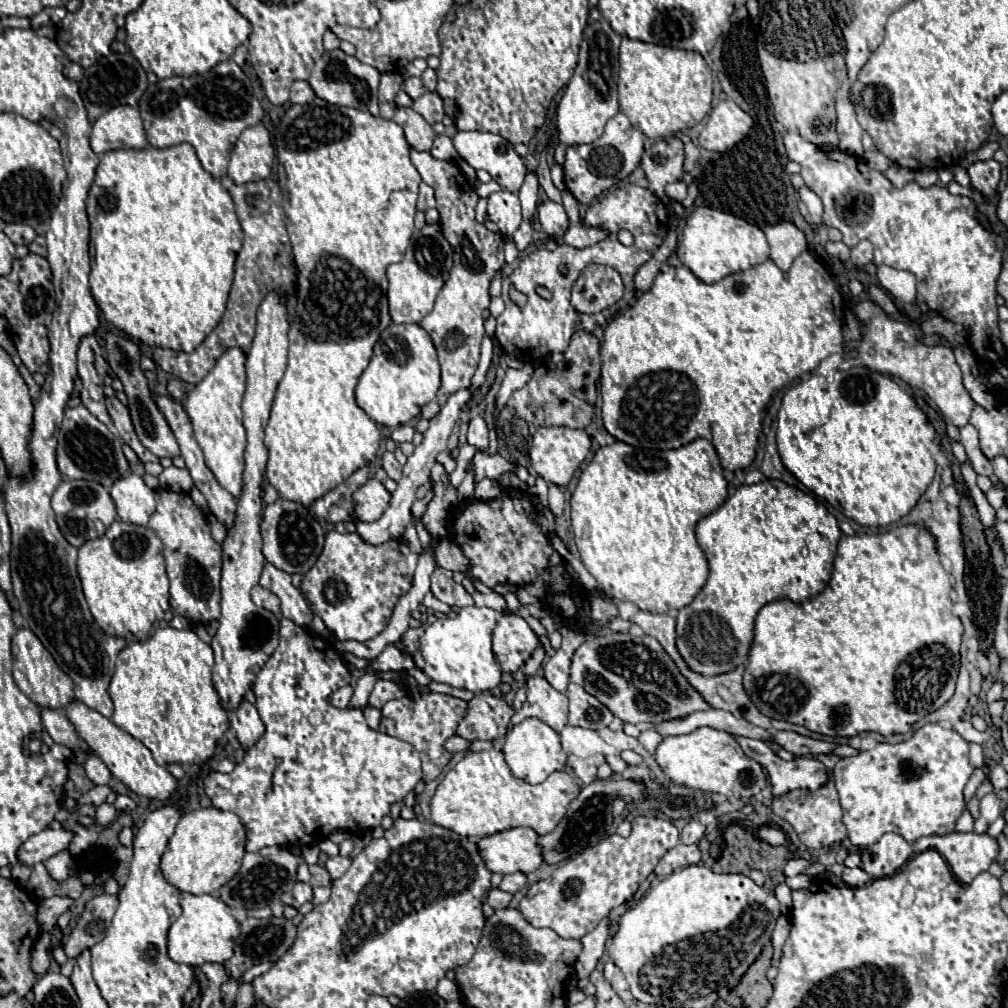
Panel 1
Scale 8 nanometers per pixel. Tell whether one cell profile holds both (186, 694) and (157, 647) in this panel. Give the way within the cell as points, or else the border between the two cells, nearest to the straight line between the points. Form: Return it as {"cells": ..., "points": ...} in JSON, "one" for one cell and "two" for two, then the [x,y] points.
{"cells":"one","points":[[179,687],[167,684]]}

